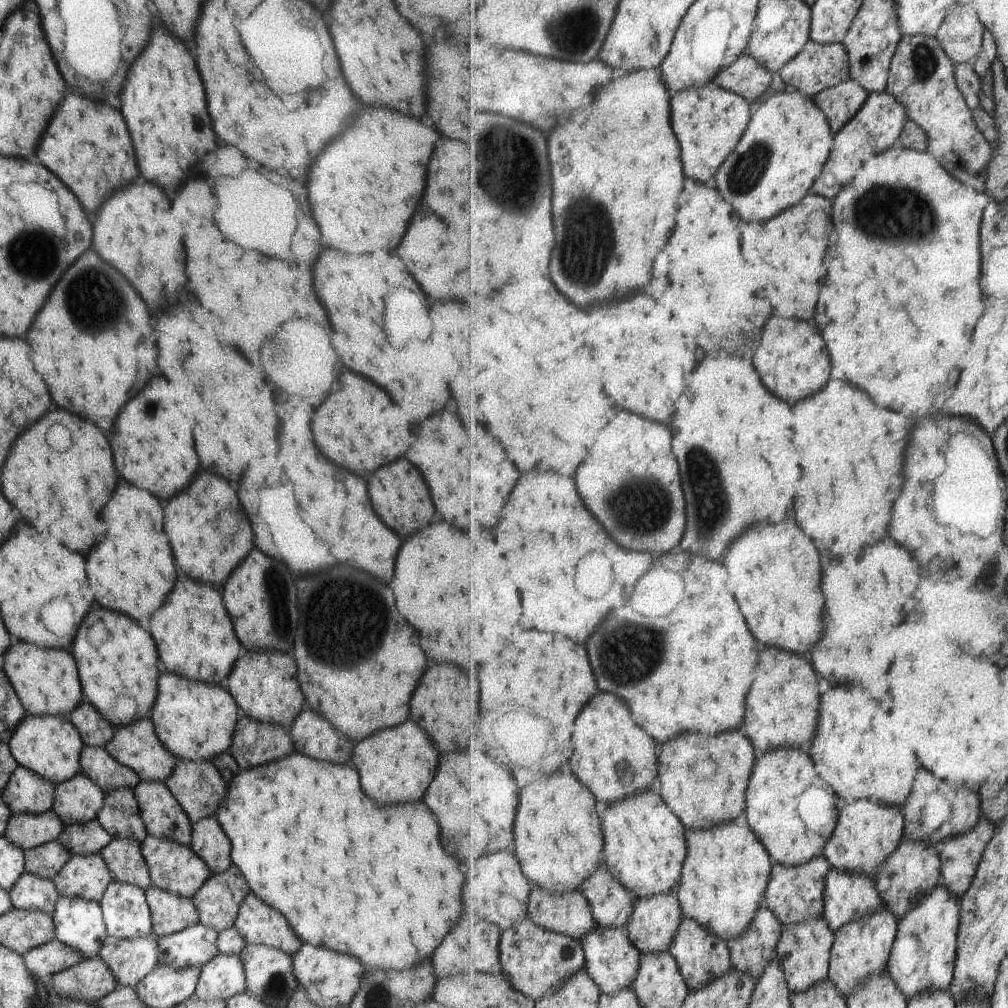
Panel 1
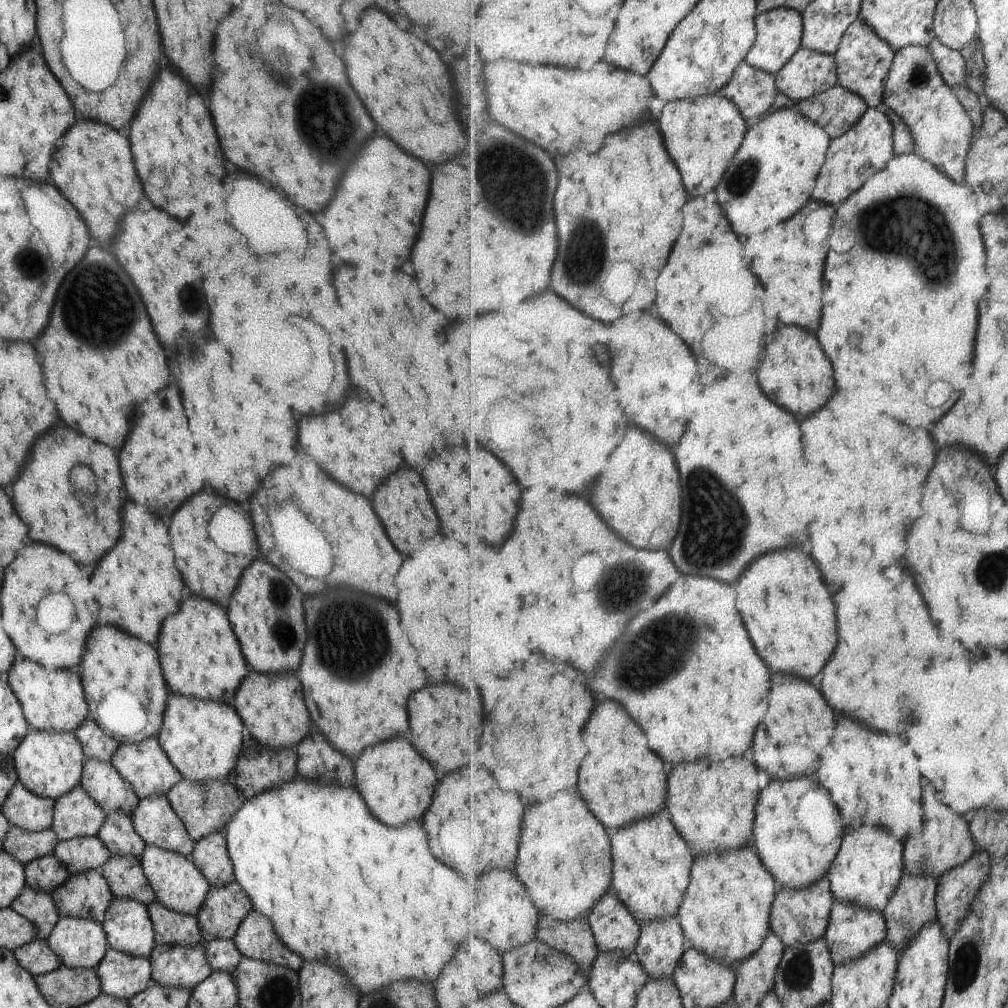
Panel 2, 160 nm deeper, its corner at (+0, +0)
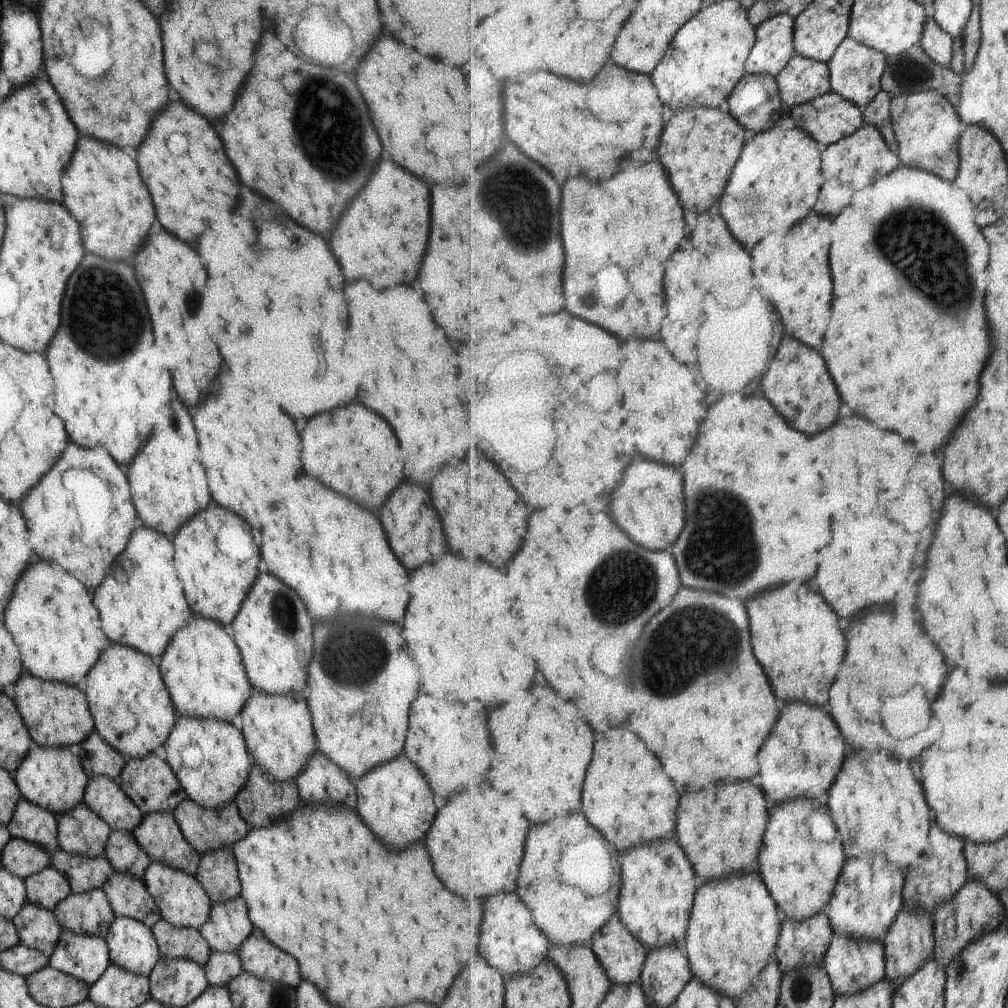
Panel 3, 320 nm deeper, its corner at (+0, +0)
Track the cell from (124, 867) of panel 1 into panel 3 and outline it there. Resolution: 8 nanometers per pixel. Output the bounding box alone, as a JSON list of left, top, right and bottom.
[102,870,160,928]

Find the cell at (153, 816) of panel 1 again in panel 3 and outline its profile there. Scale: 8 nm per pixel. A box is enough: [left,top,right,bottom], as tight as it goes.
[131,812,199,876]

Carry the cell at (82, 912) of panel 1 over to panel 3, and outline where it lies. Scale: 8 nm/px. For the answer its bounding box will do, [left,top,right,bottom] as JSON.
[48,929,110,986]

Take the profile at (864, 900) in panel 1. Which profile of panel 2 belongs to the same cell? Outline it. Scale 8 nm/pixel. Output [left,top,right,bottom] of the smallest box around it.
[825,901,888,966]

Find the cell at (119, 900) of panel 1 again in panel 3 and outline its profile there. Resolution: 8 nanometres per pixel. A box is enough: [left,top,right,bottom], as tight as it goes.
[104,916,160,977]

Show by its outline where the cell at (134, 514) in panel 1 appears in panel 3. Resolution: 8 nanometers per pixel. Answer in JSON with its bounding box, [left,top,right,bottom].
[91,526,191,656]

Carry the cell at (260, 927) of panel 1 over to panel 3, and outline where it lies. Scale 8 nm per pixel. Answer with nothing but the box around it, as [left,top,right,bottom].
[236,928,302,989]

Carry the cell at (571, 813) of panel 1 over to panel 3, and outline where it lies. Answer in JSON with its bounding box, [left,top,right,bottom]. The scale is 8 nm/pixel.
[516,814,622,945]

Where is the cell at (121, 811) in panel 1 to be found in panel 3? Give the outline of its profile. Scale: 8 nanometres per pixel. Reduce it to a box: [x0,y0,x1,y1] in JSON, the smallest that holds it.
[103,830,150,880]

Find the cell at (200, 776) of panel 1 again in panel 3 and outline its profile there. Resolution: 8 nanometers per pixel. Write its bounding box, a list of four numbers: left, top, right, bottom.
[172,798,248,852]

